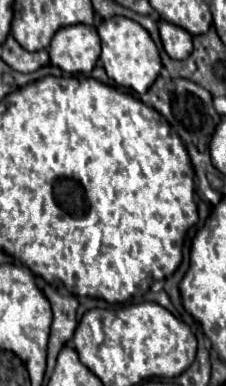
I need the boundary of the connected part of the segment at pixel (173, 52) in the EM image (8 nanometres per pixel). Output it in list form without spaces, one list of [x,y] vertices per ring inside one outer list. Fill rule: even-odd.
[[[160,21],[160,39],[172,59],[186,59],[192,53],[192,35],[174,23]]]

